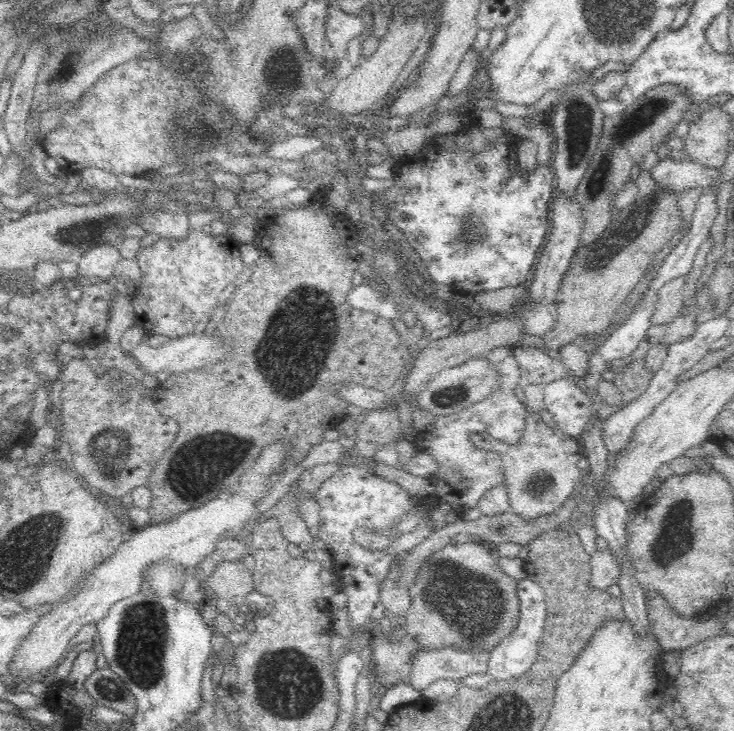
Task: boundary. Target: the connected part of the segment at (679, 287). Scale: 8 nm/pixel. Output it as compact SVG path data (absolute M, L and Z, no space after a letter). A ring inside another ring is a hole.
M688 275L677 276L664 284L658 292L658 302L652 314L653 324L668 324L672 322L683 307L683 291L686 287Z

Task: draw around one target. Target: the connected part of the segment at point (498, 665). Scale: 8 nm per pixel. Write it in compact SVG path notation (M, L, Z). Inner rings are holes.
M528 578L521 579L517 584L517 595L520 597L520 618L514 631L492 649L488 674L496 681L505 681L526 673L536 662L538 644L542 640L545 618L547 615L546 595L539 584Z

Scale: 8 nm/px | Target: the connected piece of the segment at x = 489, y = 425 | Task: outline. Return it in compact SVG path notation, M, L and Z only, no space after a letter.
M498 347L487 356L492 367L498 372L500 386L494 394L480 402L463 408L460 412L443 418L440 415L434 417L434 430L419 432L414 440L415 448L419 454L429 454L438 464L438 470L431 474L429 480L433 483L435 493L414 499L412 497L411 509L401 518L398 533L408 534L416 530L420 518L429 516L432 508L441 504L448 504L453 511L463 513L466 510L478 508L479 500L485 492L495 486L504 485L505 478L500 453L494 450L478 449L470 441L472 434L486 432L494 440L500 440L508 445L516 444L524 435L526 428L527 411L514 389L519 385L521 372L515 359L514 347Z

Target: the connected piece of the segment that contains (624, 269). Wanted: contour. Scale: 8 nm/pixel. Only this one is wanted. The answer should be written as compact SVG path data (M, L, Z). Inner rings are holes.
M643 169L636 184L635 201L619 212L616 221L596 242L576 249L556 294L557 321L542 337L544 346L539 348L542 352L556 352L584 335L601 334L608 329L618 308L641 282L656 253L669 244L680 229L682 213L676 205L680 193L660 187L650 172Z

